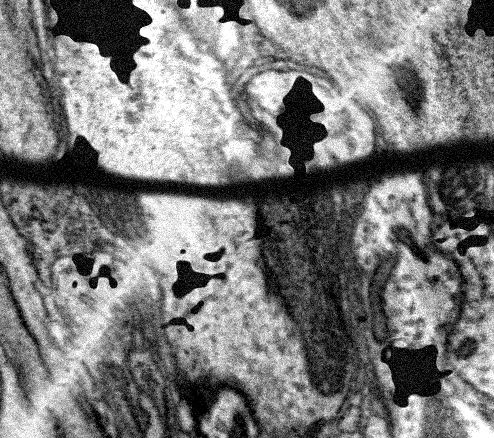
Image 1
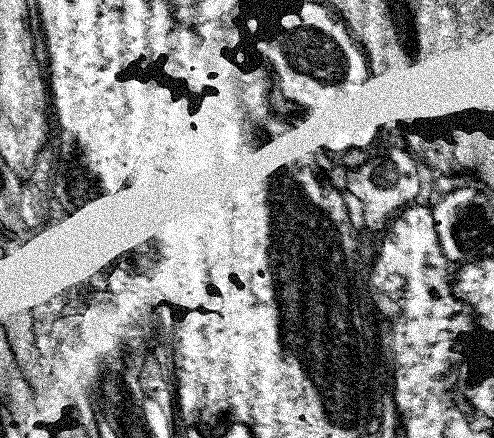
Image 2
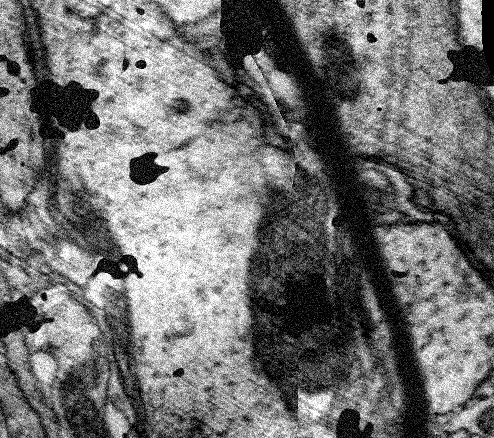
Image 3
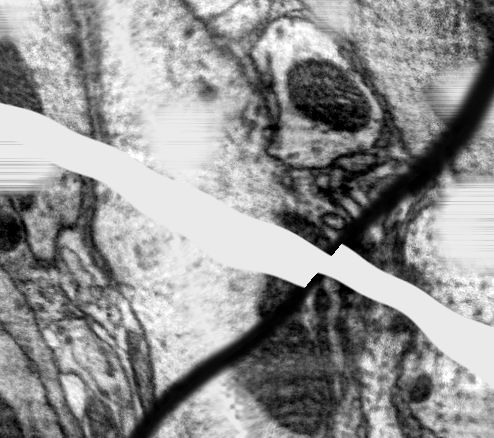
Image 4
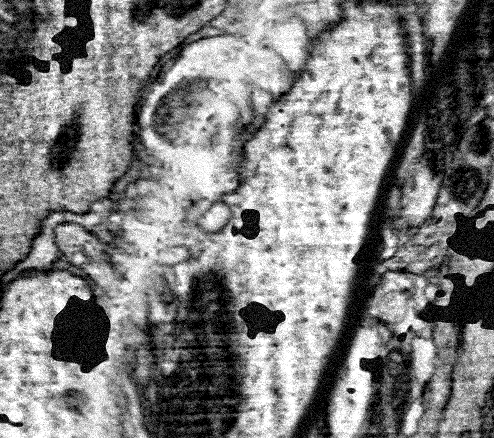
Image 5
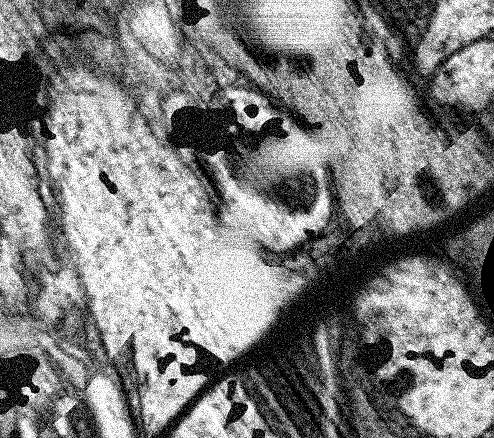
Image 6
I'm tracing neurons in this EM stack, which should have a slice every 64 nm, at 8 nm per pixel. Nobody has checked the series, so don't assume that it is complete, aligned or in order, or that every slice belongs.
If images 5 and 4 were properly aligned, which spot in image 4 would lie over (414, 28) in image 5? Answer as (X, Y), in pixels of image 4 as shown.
(93, 23)

